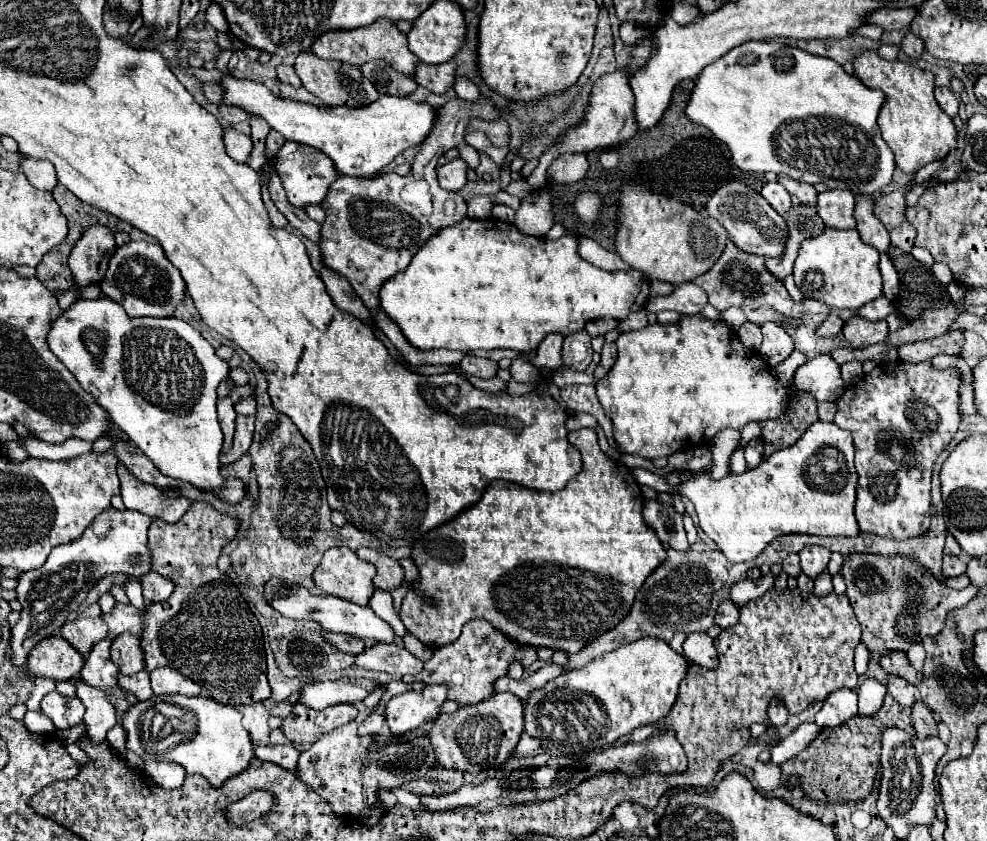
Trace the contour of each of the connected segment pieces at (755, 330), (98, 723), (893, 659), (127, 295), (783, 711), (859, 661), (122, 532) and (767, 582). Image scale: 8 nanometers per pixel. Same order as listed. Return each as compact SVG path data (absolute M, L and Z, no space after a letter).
M745 323L745 325L739 327L737 335L739 335L739 341L745 347L749 347L749 349L759 349L761 347L761 329L759 329L759 325Z
M87 683L77 685L77 697L87 707L85 725L87 725L87 741L91 745L101 745L105 741L107 731L117 723L117 713L107 697L99 691L89 687Z
M887 651L887 653L883 653L883 655L879 657L879 665L881 665L887 673L899 675L899 677L907 679L907 681L913 683L913 685L917 685L919 679L921 679L921 675L909 665L909 661L907 661L907 657L905 657L903 651Z
M131 241L117 247L99 287L101 293L119 303L129 317L169 317L185 293L179 269L171 265L157 243L147 241Z
M771 699L769 703L769 721L771 725L785 725L789 711L781 699Z
M859 643L859 645L855 647L855 671L857 671L859 675L863 675L863 673L867 671L869 657L871 657L869 649L867 649L863 643Z
M109 507L101 515L97 515L87 527L87 531L75 543L55 547L43 567L31 569L17 579L17 599L23 605L21 619L11 631L11 647L13 647L13 663L25 665L29 651L43 637L59 633L59 627L65 619L77 611L77 607L91 591L91 583L101 579L107 573L125 573L131 577L141 577L151 571L149 549L147 549L147 529L151 525L151 517L139 511L129 509L113 509Z
M767 573L767 575L761 575L759 579L751 581L751 579L745 579L745 581L739 581L735 583L735 589L731 589L731 599L743 607L745 603L749 603L751 599L757 599L761 595L765 595L775 583L775 575L773 573Z

